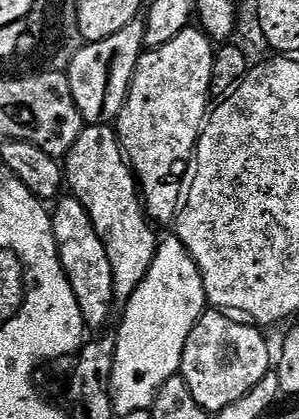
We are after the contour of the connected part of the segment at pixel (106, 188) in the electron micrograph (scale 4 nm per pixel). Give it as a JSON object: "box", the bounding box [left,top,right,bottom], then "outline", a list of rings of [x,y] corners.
{"box":[63,126,159,305],"outline":[[[84,126],[81,137],[73,141],[73,149],[69,149],[65,157],[63,173],[66,190],[85,205],[89,221],[93,221],[93,229],[97,229],[97,237],[101,237],[105,253],[109,253],[115,302],[125,305],[137,285],[145,281],[145,273],[149,273],[149,265],[153,265],[153,257],[159,248],[159,239],[155,235],[156,228],[145,214],[139,184],[123,154],[114,126]]]}

